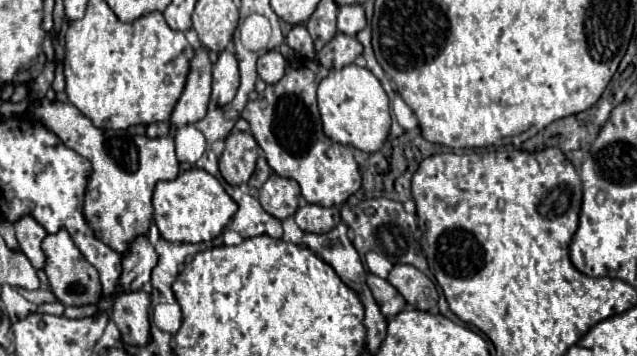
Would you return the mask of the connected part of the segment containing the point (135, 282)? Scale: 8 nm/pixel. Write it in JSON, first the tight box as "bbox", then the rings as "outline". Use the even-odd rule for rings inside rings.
{"bbox":[115,237,157,293],"outline":[[[137,237],[131,243],[129,253],[121,261],[121,277],[115,293],[131,293],[143,287],[151,279],[151,269],[157,265],[157,253],[147,237]]]}

